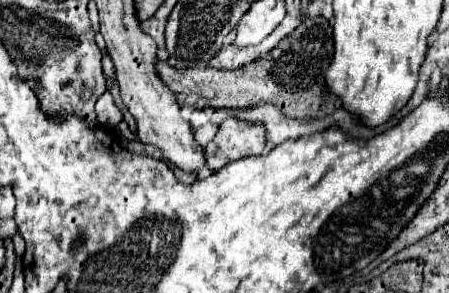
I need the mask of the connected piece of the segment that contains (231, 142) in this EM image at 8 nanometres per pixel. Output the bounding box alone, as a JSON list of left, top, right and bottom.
[204,117,266,173]

